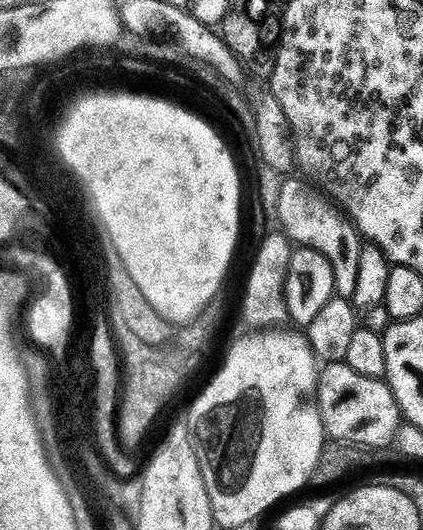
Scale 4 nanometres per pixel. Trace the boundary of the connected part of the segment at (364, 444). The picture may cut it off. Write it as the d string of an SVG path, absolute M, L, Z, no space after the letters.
M345 363L323 365L316 401L322 414L324 431L336 442L358 444L362 448L386 448L395 441L402 423L402 413L392 387L384 380L357 374Z

